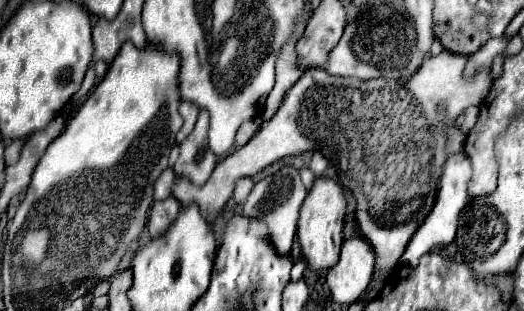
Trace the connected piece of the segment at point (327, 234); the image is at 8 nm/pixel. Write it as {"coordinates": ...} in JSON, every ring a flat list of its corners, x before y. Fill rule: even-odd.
{"coordinates":[[317,177,311,191,307,193,307,197,301,205,299,227,297,227,301,253,311,269,315,269,315,271,329,269,339,261,339,251,341,251,341,243,343,243,345,207,347,207,347,203,345,203,341,185,335,179]]}

